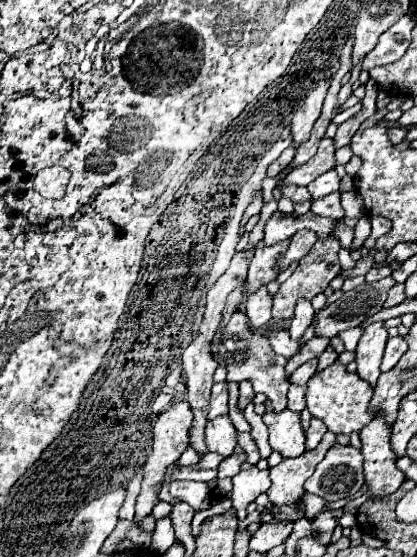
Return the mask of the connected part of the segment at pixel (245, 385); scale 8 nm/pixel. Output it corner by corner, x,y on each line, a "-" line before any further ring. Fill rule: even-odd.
239,382
239,400
237,400
237,408
239,408
239,410
245,410
245,406
253,400
253,396
255,396
255,392
253,392
251,384
249,384
249,382

